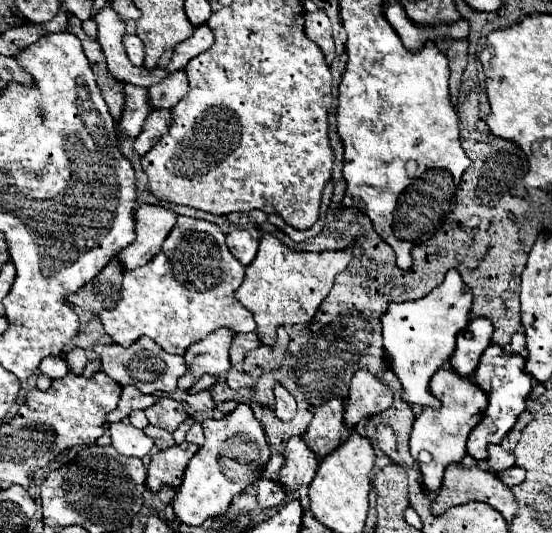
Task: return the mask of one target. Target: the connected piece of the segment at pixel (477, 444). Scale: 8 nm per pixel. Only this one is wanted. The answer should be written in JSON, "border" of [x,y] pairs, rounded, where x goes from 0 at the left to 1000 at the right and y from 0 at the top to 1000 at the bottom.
{"border":[[[886,647],[879,655],[879,662],[868,674],[868,685],[861,692],[861,700],[853,704],[853,715],[882,737],[886,760],[879,771],[875,790],[853,809],[850,827],[846,827],[846,854],[853,854],[857,861],[882,861],[882,835],[886,831],[908,831],[908,824],[926,809],[926,801],[933,797],[937,782],[951,771],[951,752],[955,741],[962,734],[962,704],[947,696],[951,674],[940,666],[918,666],[904,647]]]}

